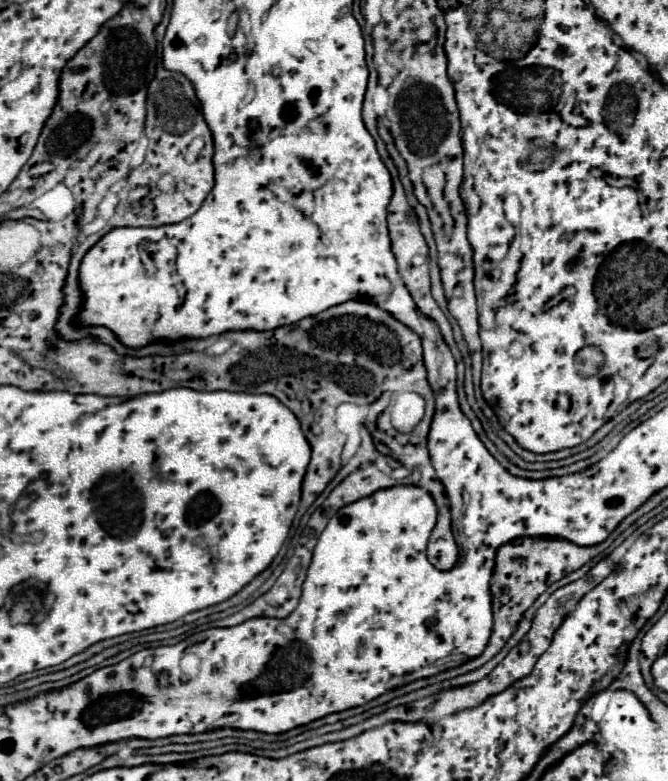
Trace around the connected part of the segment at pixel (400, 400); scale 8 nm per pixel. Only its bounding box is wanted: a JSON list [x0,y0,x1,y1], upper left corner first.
[392,392,424,432]

